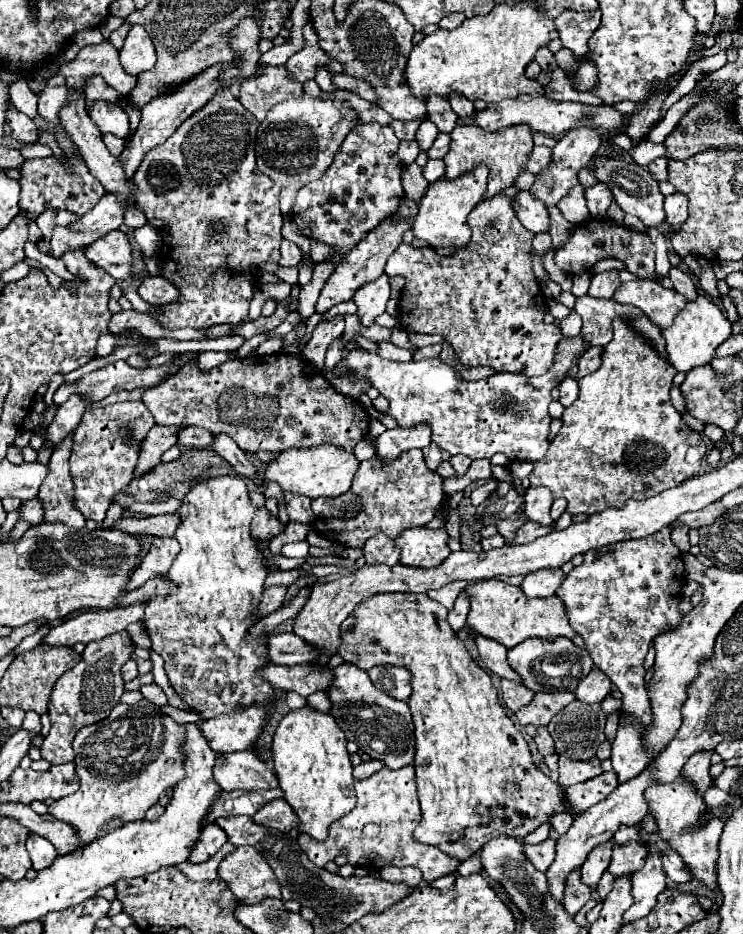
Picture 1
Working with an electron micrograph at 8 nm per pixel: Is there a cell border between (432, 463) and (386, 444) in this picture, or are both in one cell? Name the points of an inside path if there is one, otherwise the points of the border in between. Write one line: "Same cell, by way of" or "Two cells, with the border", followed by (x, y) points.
Two cells, with the border (422, 450), (425, 447), (429, 446), (432, 441)

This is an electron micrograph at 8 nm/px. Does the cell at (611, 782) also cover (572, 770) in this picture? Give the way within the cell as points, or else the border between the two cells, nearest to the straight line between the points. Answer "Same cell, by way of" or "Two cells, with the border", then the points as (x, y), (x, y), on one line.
Two cells, with the border (565, 787), (584, 783), (604, 772)

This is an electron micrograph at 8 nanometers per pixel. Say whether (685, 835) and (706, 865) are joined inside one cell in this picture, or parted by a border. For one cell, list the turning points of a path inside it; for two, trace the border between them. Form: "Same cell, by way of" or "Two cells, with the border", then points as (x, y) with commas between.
Same cell, by way of (698, 847)

